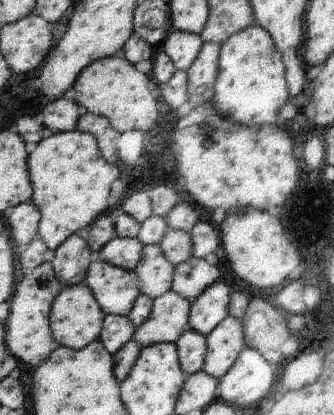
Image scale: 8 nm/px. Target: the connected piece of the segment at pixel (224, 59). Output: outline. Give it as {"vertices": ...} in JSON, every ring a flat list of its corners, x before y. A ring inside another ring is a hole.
{"vertices":[[258,23,249,25,246,29,240,30,238,33,234,33,221,45,220,54,220,71,218,76,218,81,215,89,215,98,212,100,213,106,223,115,223,117,230,118,234,120,234,123,243,126,271,126,278,121,278,111,286,105,288,97,291,97,291,93,288,93,289,83,287,81,287,69,284,67,284,61,282,61,281,51,277,48,273,37,269,34,269,31]]}

